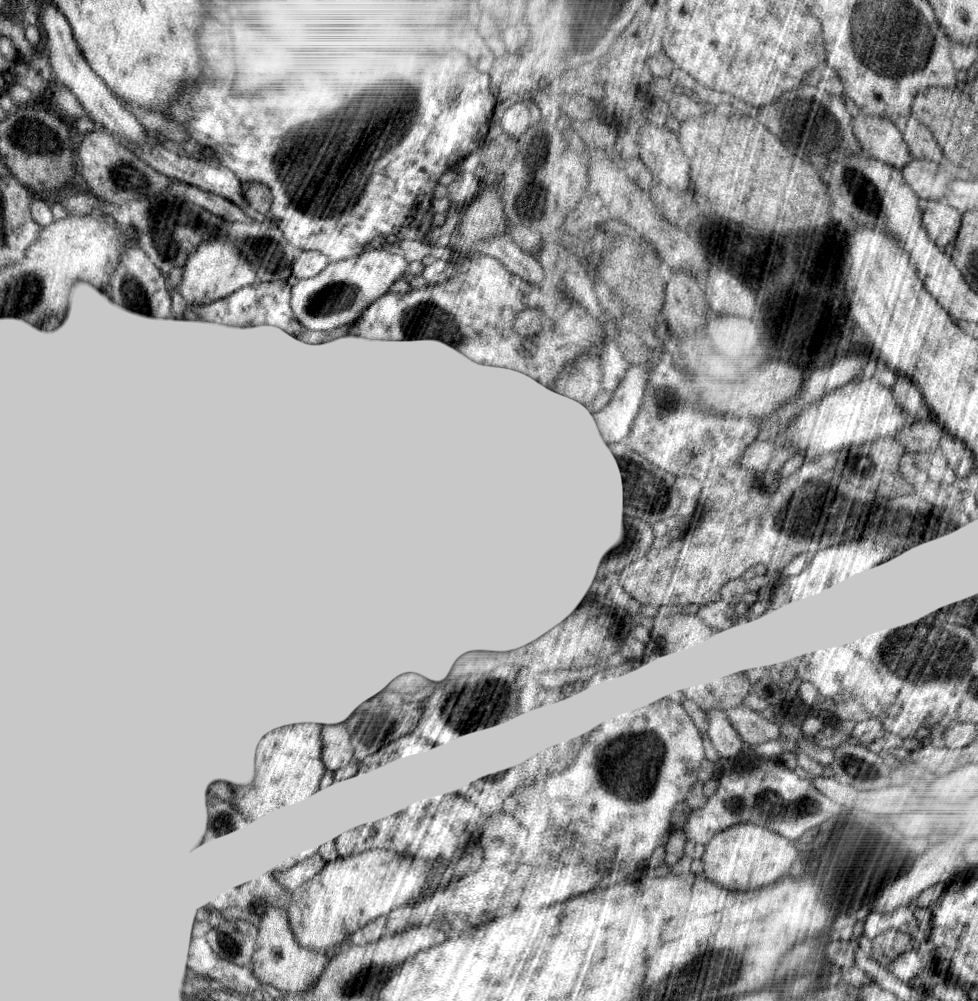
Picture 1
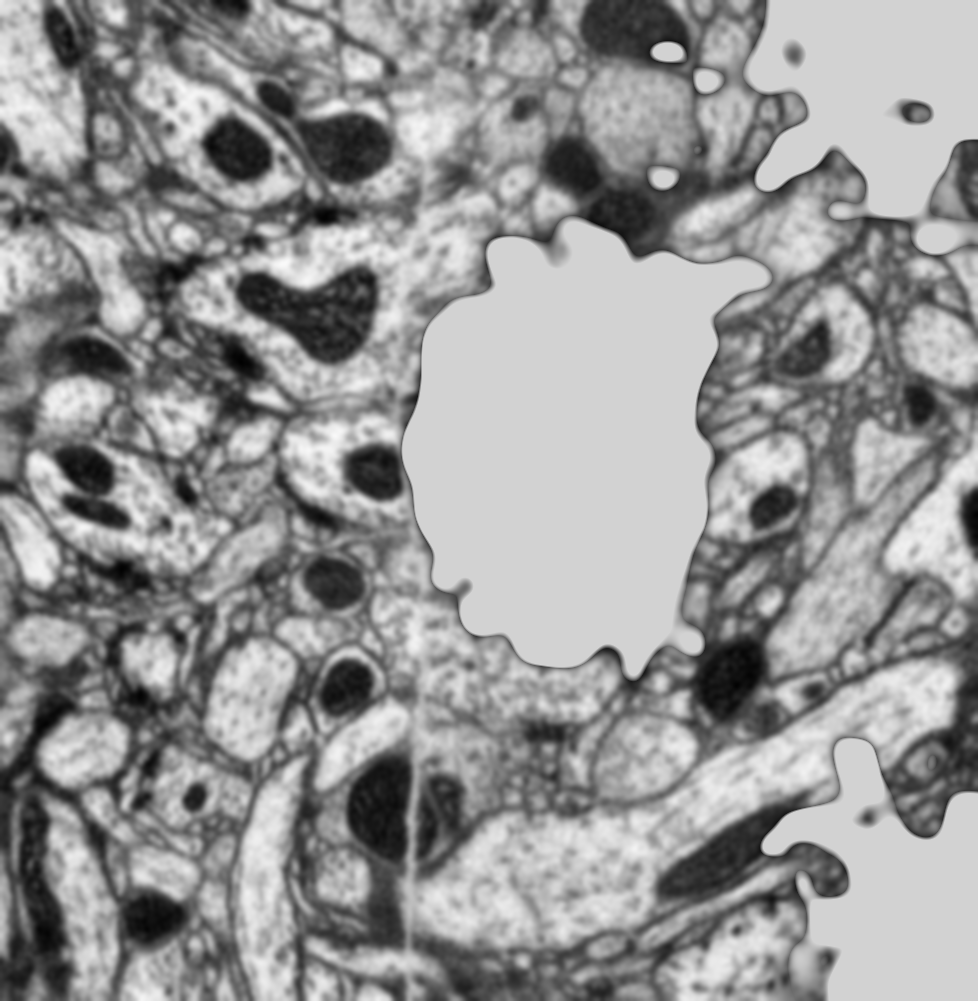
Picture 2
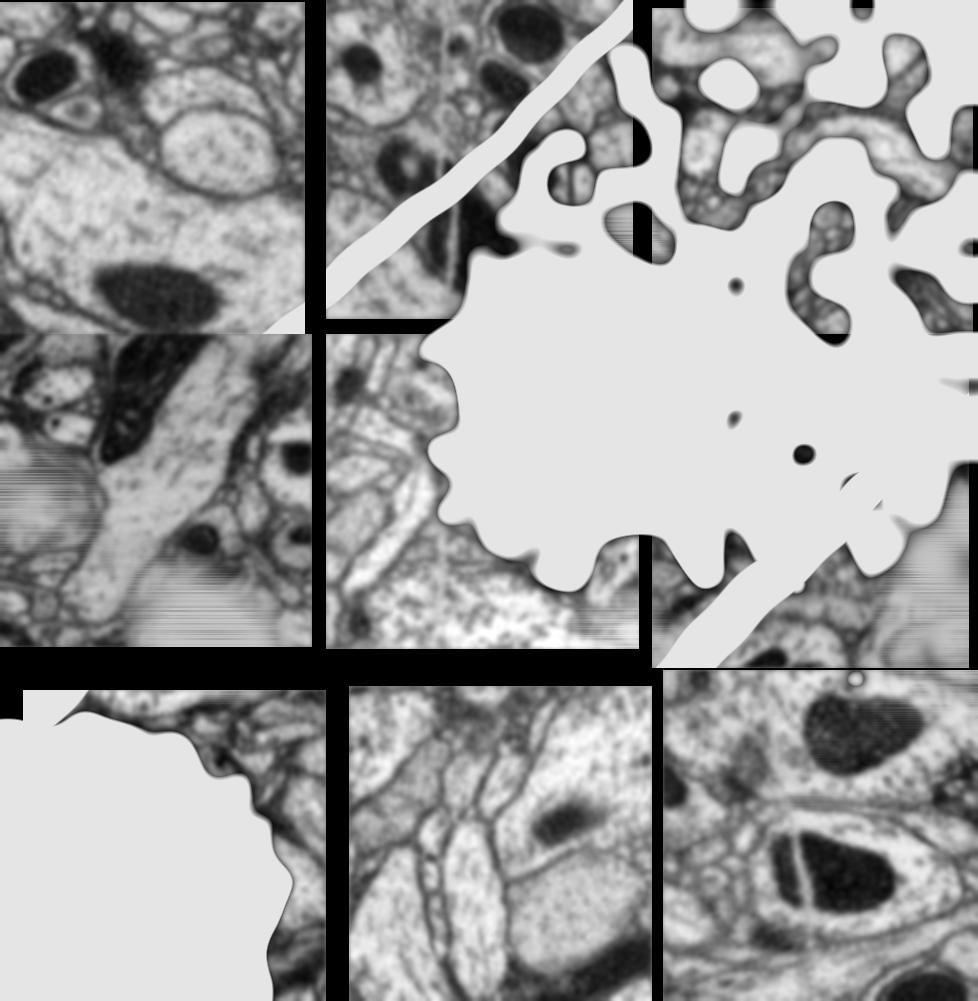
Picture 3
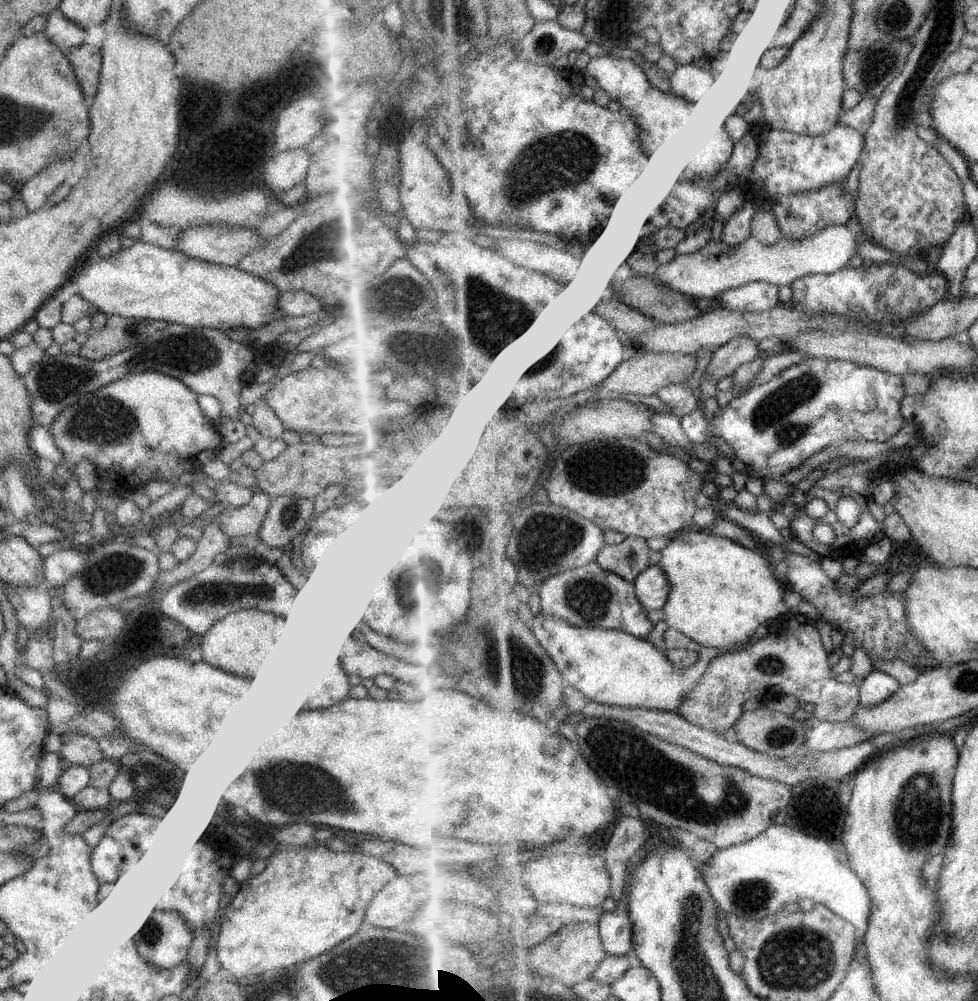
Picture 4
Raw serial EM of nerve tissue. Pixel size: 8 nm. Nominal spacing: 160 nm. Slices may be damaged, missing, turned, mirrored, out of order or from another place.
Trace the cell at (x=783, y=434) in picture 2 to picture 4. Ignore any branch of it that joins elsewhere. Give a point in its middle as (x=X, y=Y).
(x=145, y=427)

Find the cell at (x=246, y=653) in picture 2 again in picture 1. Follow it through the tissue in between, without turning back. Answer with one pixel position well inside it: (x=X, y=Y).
(x=272, y=765)

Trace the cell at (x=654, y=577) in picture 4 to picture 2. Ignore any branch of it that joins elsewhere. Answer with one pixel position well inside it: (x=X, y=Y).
(x=295, y=733)

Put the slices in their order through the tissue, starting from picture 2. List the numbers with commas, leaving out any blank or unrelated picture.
2, 3, 4, 1

